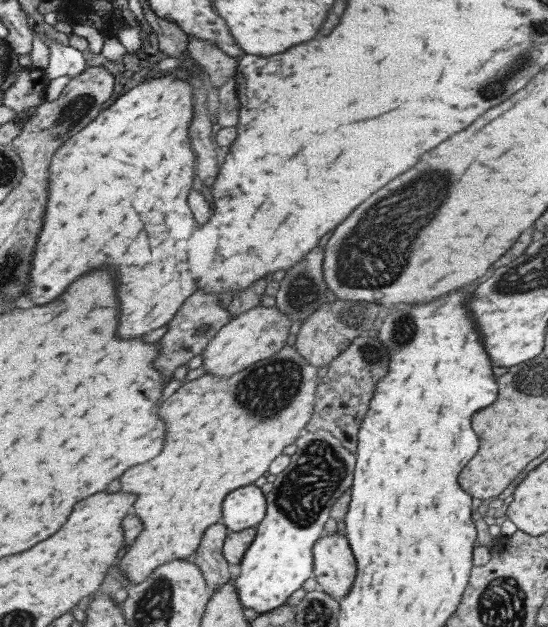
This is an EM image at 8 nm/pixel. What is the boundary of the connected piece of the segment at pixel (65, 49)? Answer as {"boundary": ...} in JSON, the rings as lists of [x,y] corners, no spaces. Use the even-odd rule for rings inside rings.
{"boundary":[[[47,40],[46,43],[50,49],[50,58],[44,72],[50,80],[65,77],[65,75],[72,78],[77,77],[88,68],[85,64],[84,52],[70,45],[62,45],[55,40],[53,42]]]}

